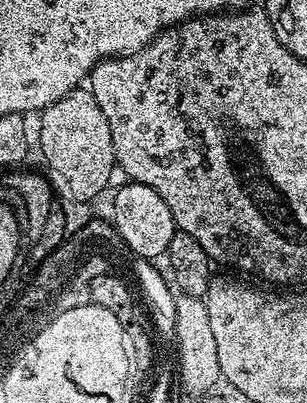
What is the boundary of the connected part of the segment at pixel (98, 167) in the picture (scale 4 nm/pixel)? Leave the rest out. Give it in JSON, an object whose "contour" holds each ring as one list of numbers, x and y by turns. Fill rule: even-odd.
{"contour":[[87,88,70,90,62,99,47,105,39,114,40,149,48,165,68,184,73,198,95,202,95,197,112,181,112,169,117,168,114,139,110,139,110,123,102,118,98,99],[88,109,93,117,88,114]]}

